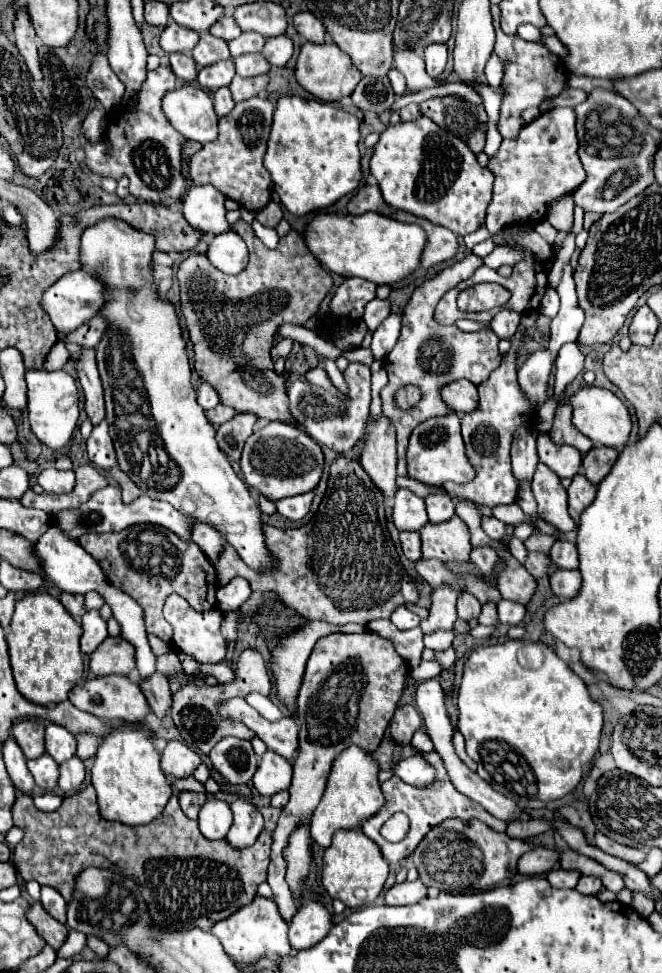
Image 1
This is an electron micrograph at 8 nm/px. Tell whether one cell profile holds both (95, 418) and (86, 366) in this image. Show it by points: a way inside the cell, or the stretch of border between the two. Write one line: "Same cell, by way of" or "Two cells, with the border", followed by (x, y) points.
Same cell, by way of (95, 387)

